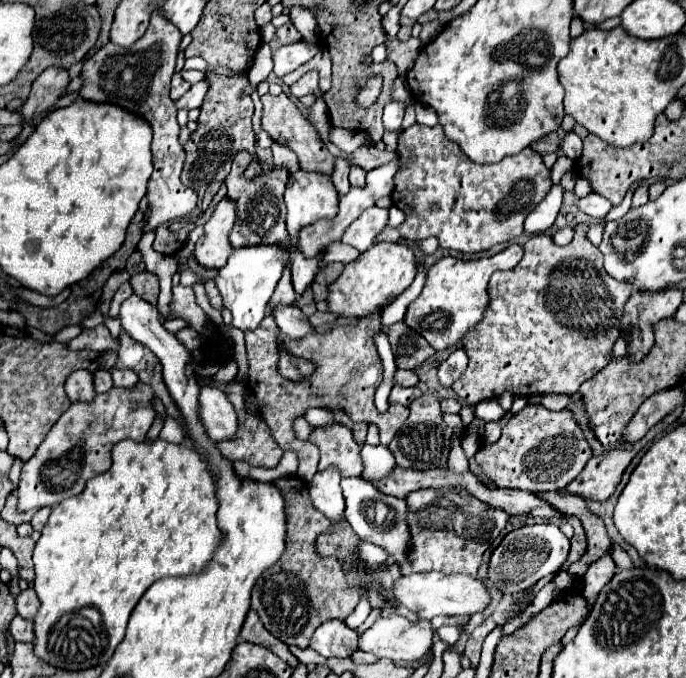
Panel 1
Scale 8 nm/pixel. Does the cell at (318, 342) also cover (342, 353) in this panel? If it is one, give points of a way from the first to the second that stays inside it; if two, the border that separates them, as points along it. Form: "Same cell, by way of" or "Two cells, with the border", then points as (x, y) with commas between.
Same cell, by way of (326, 350)

